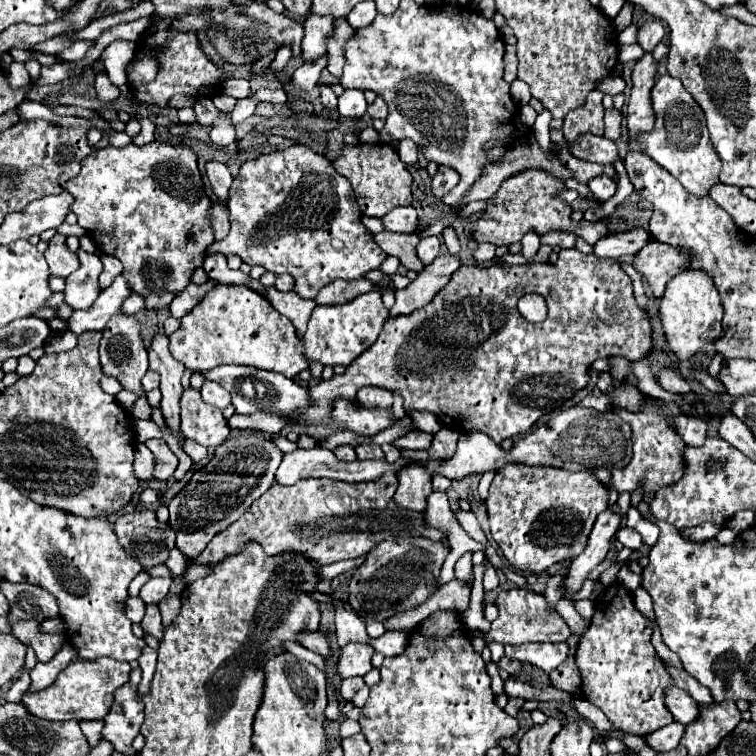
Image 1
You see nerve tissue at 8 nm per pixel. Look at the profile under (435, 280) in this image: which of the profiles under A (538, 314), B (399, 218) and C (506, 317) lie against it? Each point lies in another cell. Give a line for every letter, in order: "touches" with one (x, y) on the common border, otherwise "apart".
A: apart
B: apart
C: touches (431, 299)

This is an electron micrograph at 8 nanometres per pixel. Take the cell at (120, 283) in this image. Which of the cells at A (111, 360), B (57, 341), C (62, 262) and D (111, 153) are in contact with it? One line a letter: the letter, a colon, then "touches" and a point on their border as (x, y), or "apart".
A: touches (110, 320)
B: touches (72, 332)
C: apart
D: touches (127, 282)

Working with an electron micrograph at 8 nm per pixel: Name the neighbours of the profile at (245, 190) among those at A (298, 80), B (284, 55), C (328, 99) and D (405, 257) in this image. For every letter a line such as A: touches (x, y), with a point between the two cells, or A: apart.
A: apart
B: apart
C: apart
D: touches (378, 245)

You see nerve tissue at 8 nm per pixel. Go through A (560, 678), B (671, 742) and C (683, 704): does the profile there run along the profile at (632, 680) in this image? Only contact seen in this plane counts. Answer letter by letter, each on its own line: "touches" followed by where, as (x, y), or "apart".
A: touches (579, 673)
B: touches (657, 729)
C: touches (664, 702)

